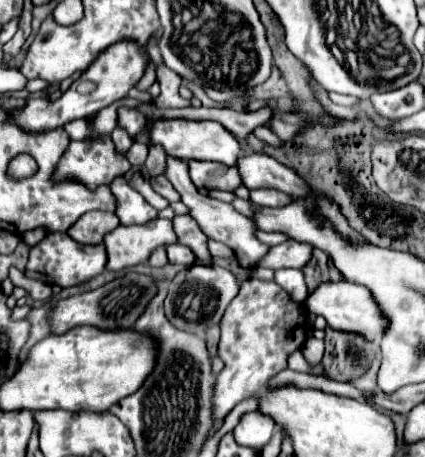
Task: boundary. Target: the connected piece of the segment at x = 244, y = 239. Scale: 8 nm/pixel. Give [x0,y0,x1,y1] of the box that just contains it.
[166,158,268,270]

